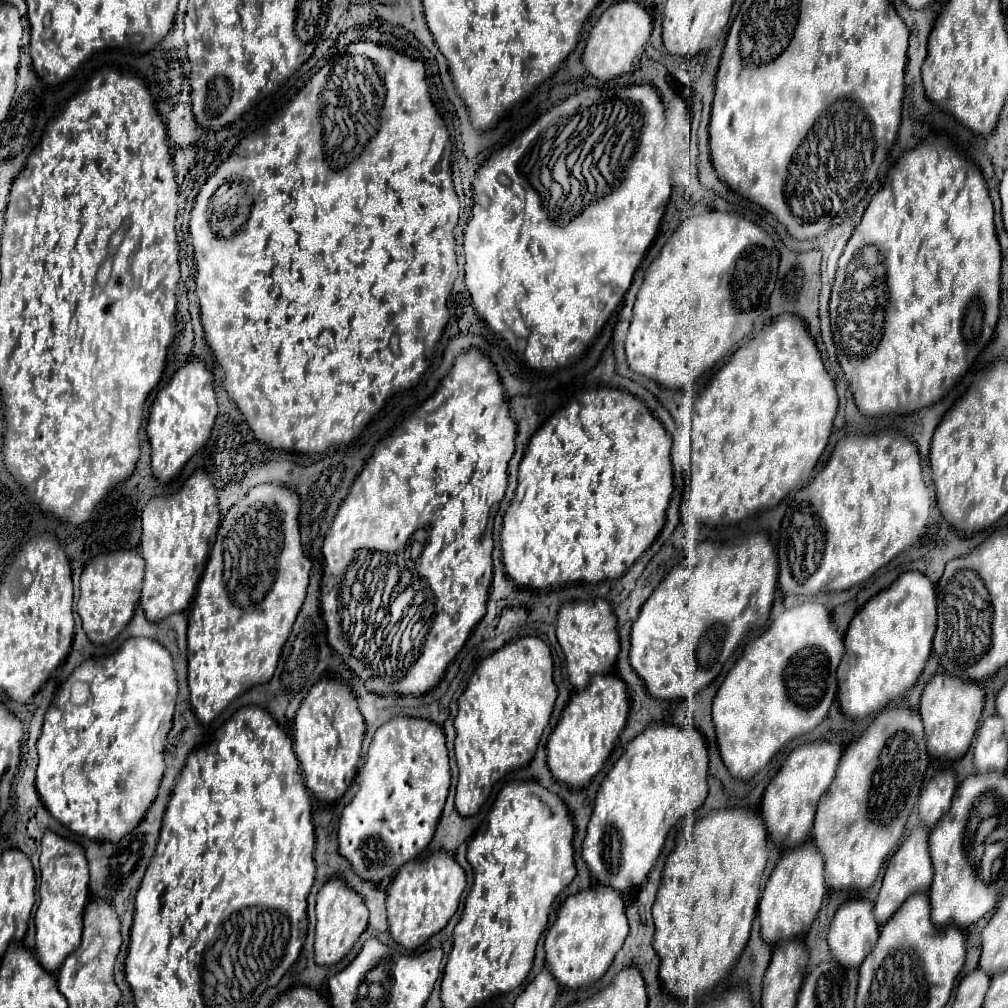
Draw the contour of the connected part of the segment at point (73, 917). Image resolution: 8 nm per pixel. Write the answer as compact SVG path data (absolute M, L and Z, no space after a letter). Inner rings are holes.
M46 832L42 838L40 854L40 904L36 910L36 958L48 972L58 972L62 960L78 948L82 940L82 908L88 900L88 862L84 850L78 848L76 858L70 858L74 844L60 838L54 832Z

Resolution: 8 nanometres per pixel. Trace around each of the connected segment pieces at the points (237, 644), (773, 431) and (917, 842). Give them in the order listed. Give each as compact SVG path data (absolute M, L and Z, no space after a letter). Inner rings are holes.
M260 484L228 510L218 528L188 624L190 702L202 724L210 724L234 698L274 674L312 570L300 542L298 504L290 488Z
M780 314L770 326L764 326L762 332L748 340L746 346L734 352L694 402L690 494L694 506L700 506L694 516L702 524L716 526L740 522L760 510L778 506L792 488L808 482L828 444L836 412L836 386L822 364L816 342L800 318Z
M918 826L912 830L912 834L902 842L902 846L898 848L898 852L892 856L892 860L888 862L886 874L884 874L884 882L874 906L874 916L878 920L878 924L886 924L886 920L890 920L890 916L894 916L894 912L904 904L904 900L908 896L912 896L914 892L928 892L930 884L932 884L932 862L930 862L930 852L928 852L928 828Z

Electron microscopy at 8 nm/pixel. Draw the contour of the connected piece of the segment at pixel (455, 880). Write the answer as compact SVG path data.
M436 852L434 856L430 856L424 862L408 862L408 864L404 864L400 868L400 872L396 874L396 878L392 880L392 884L388 888L388 898L386 898L388 932L390 932L392 940L396 944L404 946L406 950L416 950L428 938L438 934L448 924L448 920L454 916L454 912L458 910L464 886L466 886L466 874L460 868L460 864L454 860L454 856L450 856L448 852Z

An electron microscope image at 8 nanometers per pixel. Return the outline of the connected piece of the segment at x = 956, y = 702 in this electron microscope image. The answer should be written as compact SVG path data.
M936 674L922 692L920 716L932 758L960 760L972 744L980 714L984 708L984 690L976 682L962 682L950 674Z

